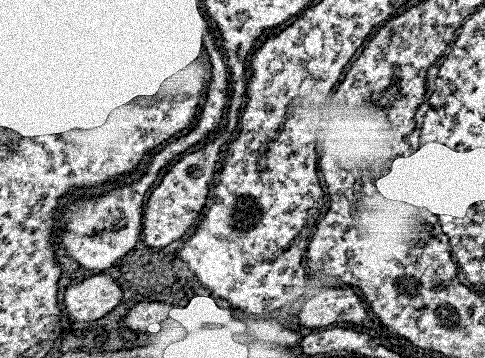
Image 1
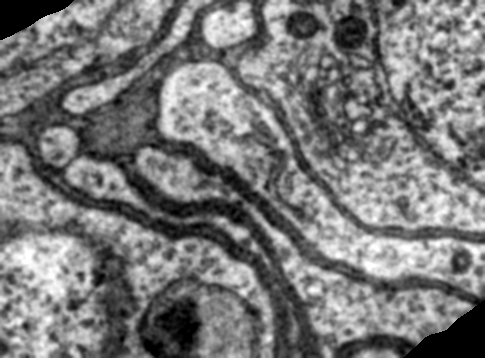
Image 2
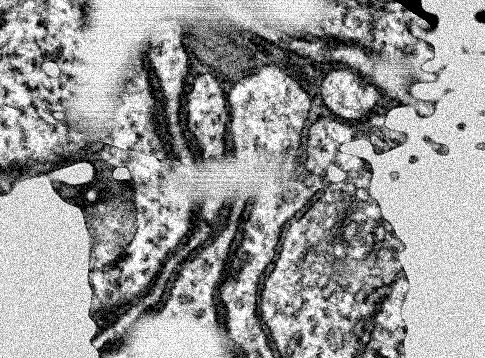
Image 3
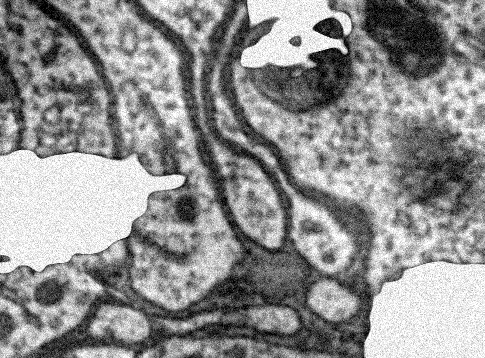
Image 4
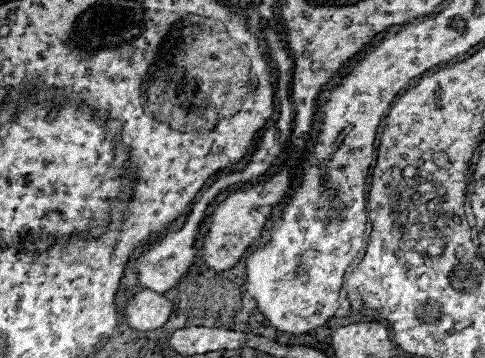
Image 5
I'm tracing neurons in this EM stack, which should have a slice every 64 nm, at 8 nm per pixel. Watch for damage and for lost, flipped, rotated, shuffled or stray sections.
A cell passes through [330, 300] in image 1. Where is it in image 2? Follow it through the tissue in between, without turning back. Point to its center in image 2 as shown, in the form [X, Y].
[231, 23]

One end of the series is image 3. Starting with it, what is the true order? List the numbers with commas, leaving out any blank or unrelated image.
3, 2, 5, 4, 1

